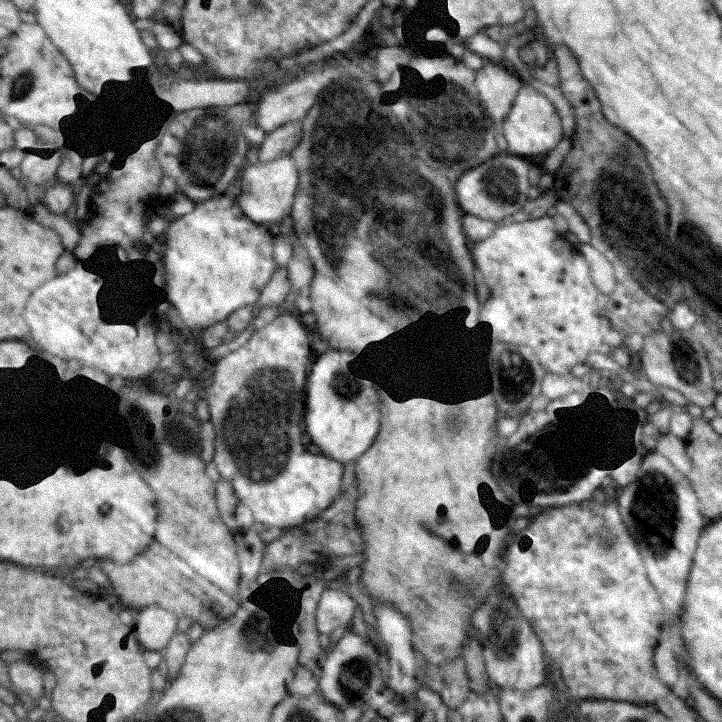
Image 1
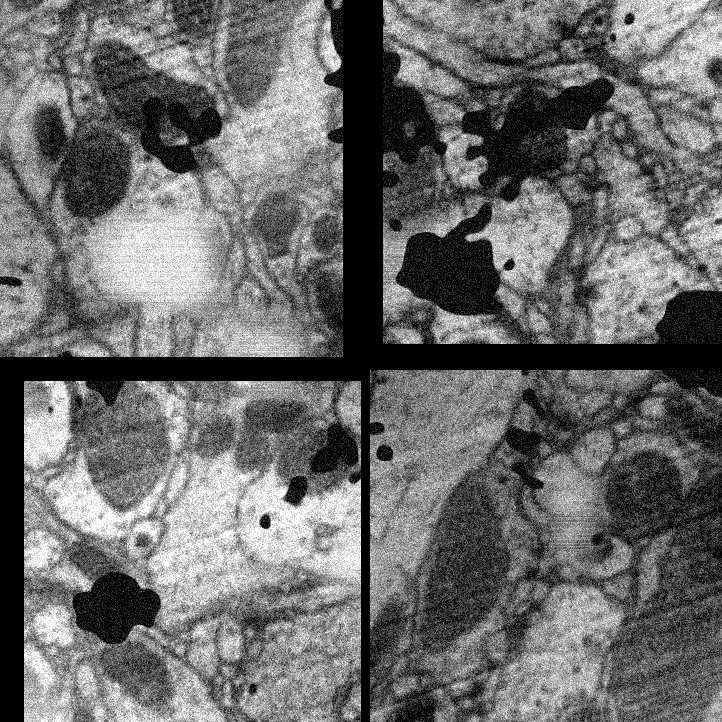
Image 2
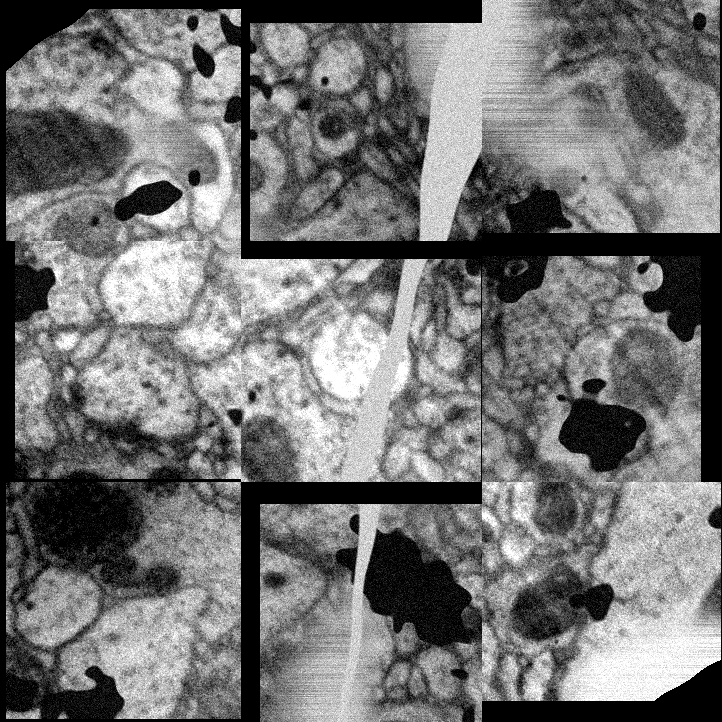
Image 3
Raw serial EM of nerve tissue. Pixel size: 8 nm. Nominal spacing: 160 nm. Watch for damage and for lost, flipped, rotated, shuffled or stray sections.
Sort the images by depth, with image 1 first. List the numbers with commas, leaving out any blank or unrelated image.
1, 2, 3

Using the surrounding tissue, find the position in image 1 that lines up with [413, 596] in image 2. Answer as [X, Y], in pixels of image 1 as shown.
[677, 226]

